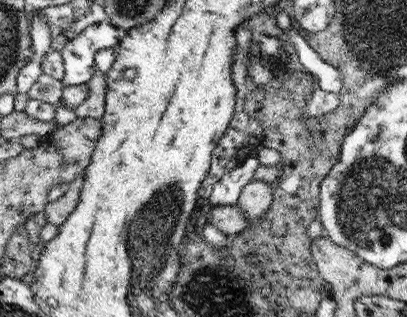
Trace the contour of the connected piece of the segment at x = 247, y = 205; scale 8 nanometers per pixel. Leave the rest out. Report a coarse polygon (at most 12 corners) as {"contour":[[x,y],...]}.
{"contour":[[247,183],[237,206],[248,216],[248,226],[261,224],[274,202],[274,186]]}

